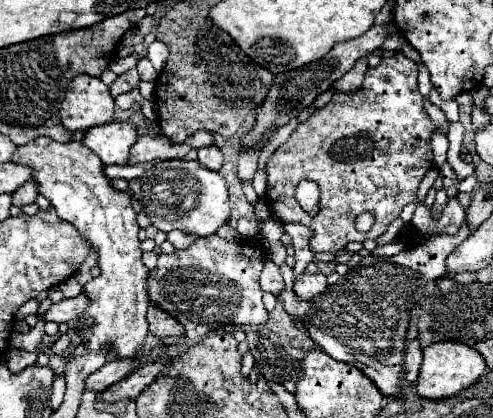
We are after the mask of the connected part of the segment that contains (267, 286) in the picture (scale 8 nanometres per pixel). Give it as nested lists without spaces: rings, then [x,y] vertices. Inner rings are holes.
[[[272,260],[264,262],[264,270],[260,274],[260,286],[262,286],[264,292],[272,292],[272,294],[280,294],[284,290],[282,274]]]

